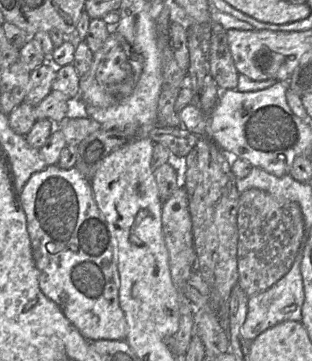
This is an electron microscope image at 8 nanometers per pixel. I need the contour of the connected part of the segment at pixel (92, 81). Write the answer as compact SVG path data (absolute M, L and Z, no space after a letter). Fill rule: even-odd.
M115 31L109 34L104 45L93 53L93 61L89 71L80 77L79 92L85 104L107 108L129 96L137 84L142 70L143 56L135 52L127 40Z

